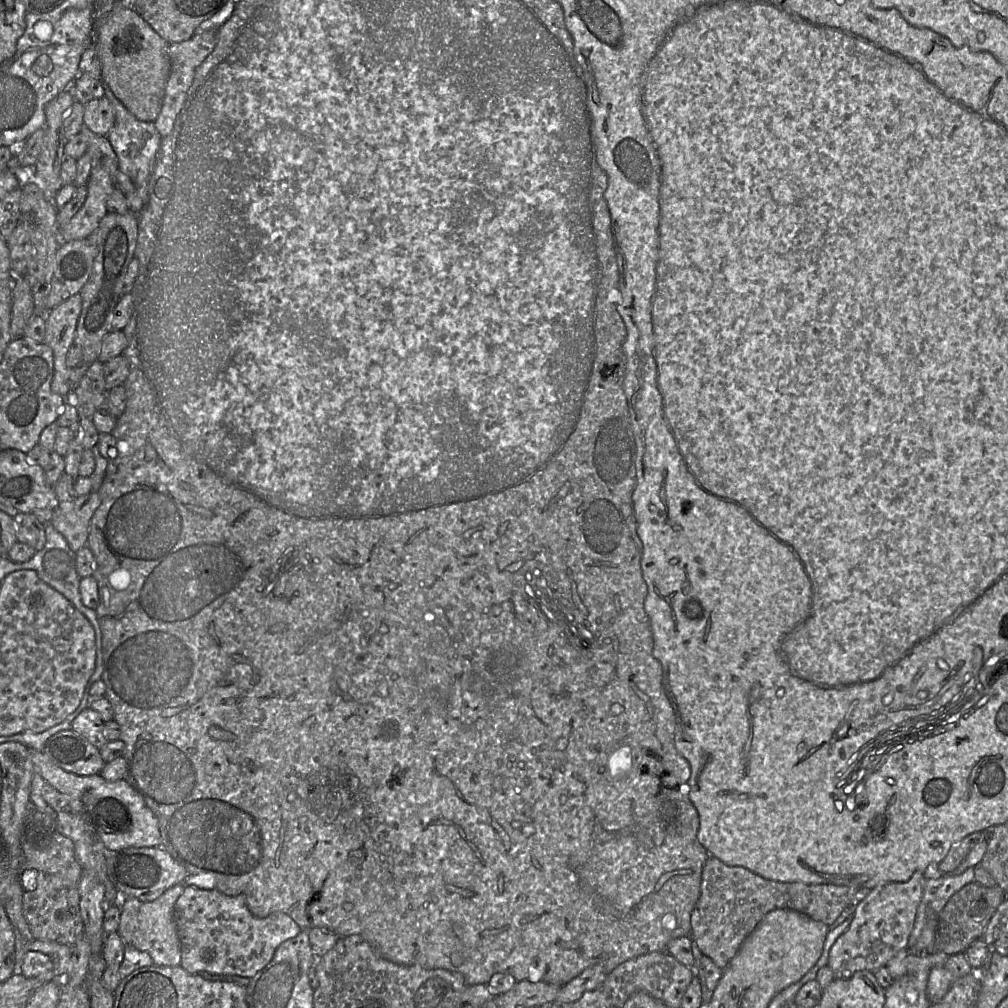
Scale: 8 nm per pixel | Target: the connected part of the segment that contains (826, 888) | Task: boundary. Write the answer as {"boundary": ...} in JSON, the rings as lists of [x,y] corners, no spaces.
{"boundary":[[[709,856],[702,870],[701,893],[691,913],[691,938],[699,951],[725,969],[746,937],[762,918],[777,908],[788,908],[830,926],[848,906],[859,888],[836,884],[778,882]]]}

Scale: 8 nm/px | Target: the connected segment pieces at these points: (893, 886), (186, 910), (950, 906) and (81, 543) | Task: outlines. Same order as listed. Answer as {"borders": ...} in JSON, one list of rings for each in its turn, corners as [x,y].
{"borders":[[[[916,871],[906,882],[884,883],[870,890],[858,904],[848,929],[830,950],[828,965],[834,978],[848,979],[860,970],[874,971],[885,967],[897,953],[908,948],[924,882],[929,874]]],[[[196,886],[184,887],[175,903],[174,916],[181,947],[181,967],[190,974],[204,971],[251,979],[270,962],[284,941],[301,931],[299,925],[283,912],[256,918],[247,907],[245,895],[227,896]]],[[[976,882],[965,885],[951,896],[938,915],[933,952],[944,952],[947,955],[964,953],[972,942],[981,939],[995,911],[1006,899],[1006,893],[997,884],[993,887]]],[[[91,491],[76,497],[72,502],[58,504],[49,524],[61,533],[70,548],[77,552],[87,546],[91,518],[99,505],[99,493]]]]}

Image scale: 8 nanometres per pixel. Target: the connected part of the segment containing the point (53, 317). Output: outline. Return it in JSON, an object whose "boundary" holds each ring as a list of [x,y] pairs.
{"boundary":[[[77,293],[46,314],[47,327],[44,340],[54,353],[54,378],[51,387],[53,392],[64,398],[72,392],[67,355],[75,342],[81,311],[82,297]]]}

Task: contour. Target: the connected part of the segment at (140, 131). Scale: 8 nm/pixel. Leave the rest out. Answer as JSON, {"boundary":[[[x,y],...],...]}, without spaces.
{"boundary":[[[105,87],[105,89],[105,96],[111,102],[116,117],[115,125],[106,137],[117,155],[118,167],[131,178],[136,187],[148,187],[162,137],[154,122],[145,122],[137,119],[127,110],[109,87]]]}

